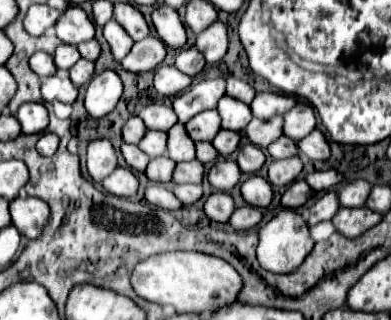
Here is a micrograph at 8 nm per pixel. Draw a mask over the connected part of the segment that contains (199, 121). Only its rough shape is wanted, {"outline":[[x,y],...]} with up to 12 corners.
{"outline":[[205,110],[187,124],[195,142],[211,142],[221,130],[217,110]]}

